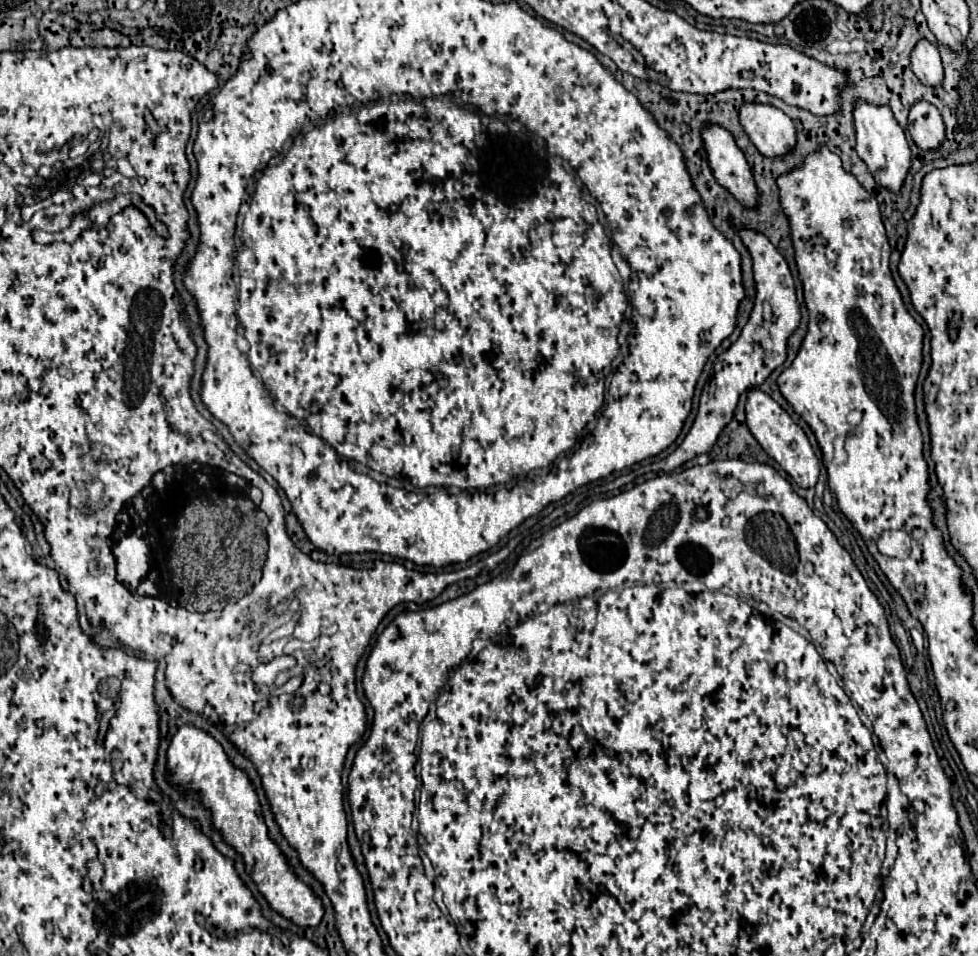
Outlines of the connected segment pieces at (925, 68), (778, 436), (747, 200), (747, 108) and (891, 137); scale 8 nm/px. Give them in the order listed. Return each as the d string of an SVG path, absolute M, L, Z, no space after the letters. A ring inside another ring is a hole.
M927 39L919 41L911 53L911 67L917 79L927 87L941 87L943 85L943 65L939 57L937 45L929 43Z
M759 389L749 391L745 411L747 411L747 425L753 433L753 437L757 439L757 443L765 449L765 453L771 459L775 459L781 465L781 469L785 469L799 487L803 487L803 489L815 487L815 483L819 479L819 459L817 459L805 431L789 417L789 413L777 401L773 401L769 395L765 395Z
M707 127L707 131L703 131L703 141L717 183L735 195L743 207L755 209L759 203L757 185L751 167L731 133L723 131L723 127Z
M745 103L739 111L739 119L751 143L763 157L783 157L797 145L793 121L777 107Z
M857 103L855 107L855 129L857 129L857 153L865 161L869 173L873 175L875 183L891 193L899 193L905 177L911 169L911 149L905 139L903 129L895 121L889 107L873 107L867 103Z

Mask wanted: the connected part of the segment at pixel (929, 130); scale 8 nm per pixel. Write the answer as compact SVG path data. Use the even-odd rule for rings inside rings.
M927 101L915 103L909 113L909 133L921 151L939 149L945 141L945 125L939 111Z

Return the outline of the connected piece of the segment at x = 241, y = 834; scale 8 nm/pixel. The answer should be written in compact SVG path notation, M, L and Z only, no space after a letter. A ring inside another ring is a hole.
M181 725L171 739L167 751L167 767L171 783L195 789L203 795L203 805L213 811L213 825L221 831L225 841L243 855L247 871L255 879L259 891L265 895L269 905L301 927L319 925L325 913L319 895L291 871L289 859L269 837L259 797L249 775L231 763L223 747L203 729Z

